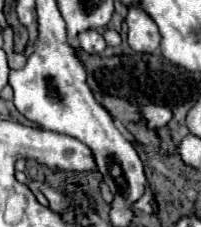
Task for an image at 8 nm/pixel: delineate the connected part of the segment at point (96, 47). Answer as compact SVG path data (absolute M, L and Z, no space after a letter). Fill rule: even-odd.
M85 30L85 32L79 32L77 38L75 38L75 44L77 48L81 48L83 52L87 54L97 54L101 50L105 50L105 42L101 38L101 34L97 30Z

